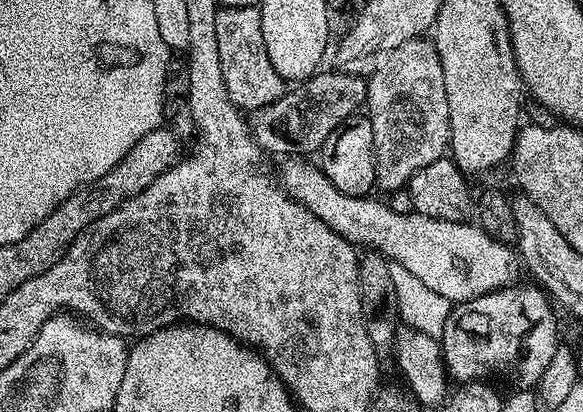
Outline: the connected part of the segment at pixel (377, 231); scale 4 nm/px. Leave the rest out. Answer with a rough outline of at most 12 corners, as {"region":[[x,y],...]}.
{"region":[[288,161],[290,198],[452,305],[522,263],[472,221],[394,213]]}

